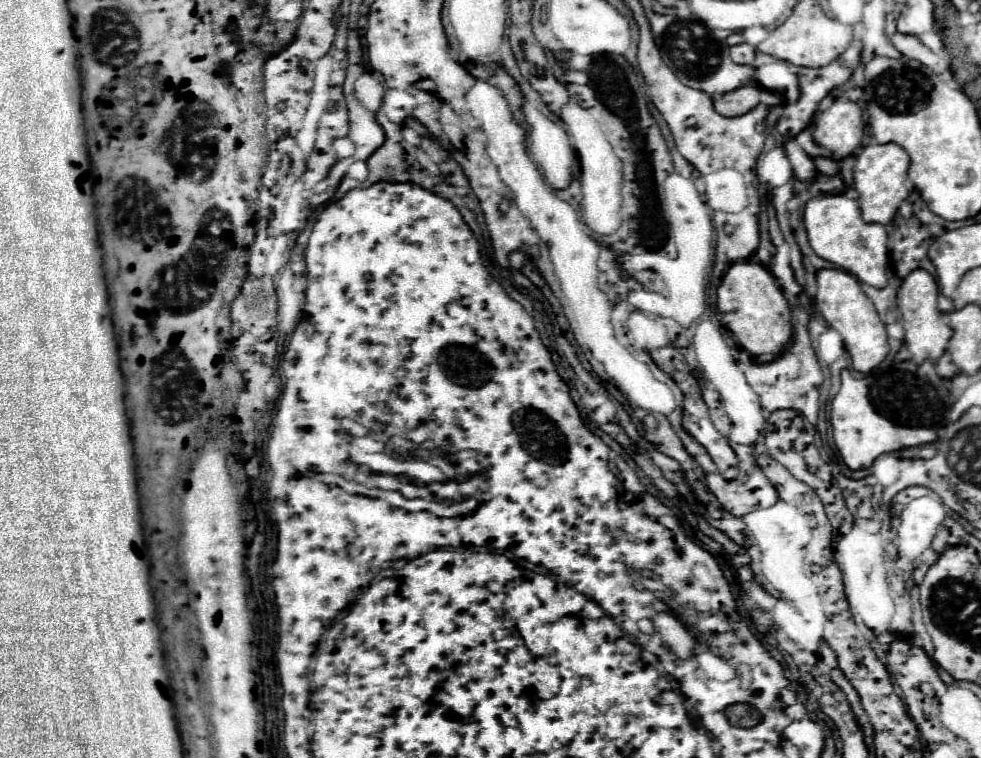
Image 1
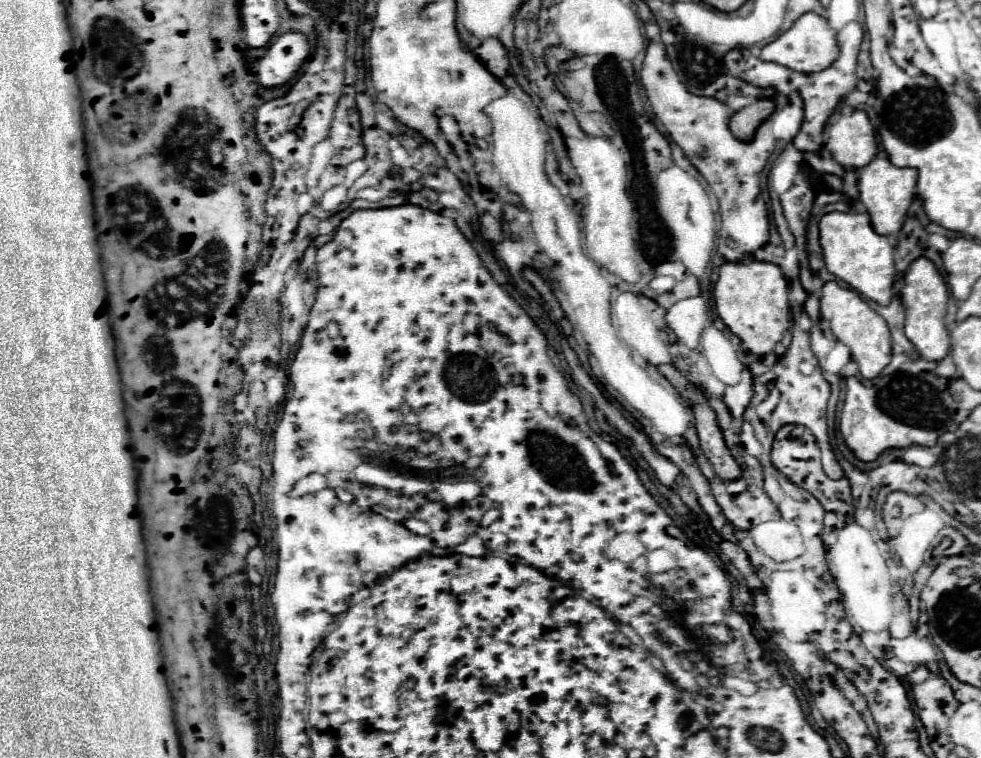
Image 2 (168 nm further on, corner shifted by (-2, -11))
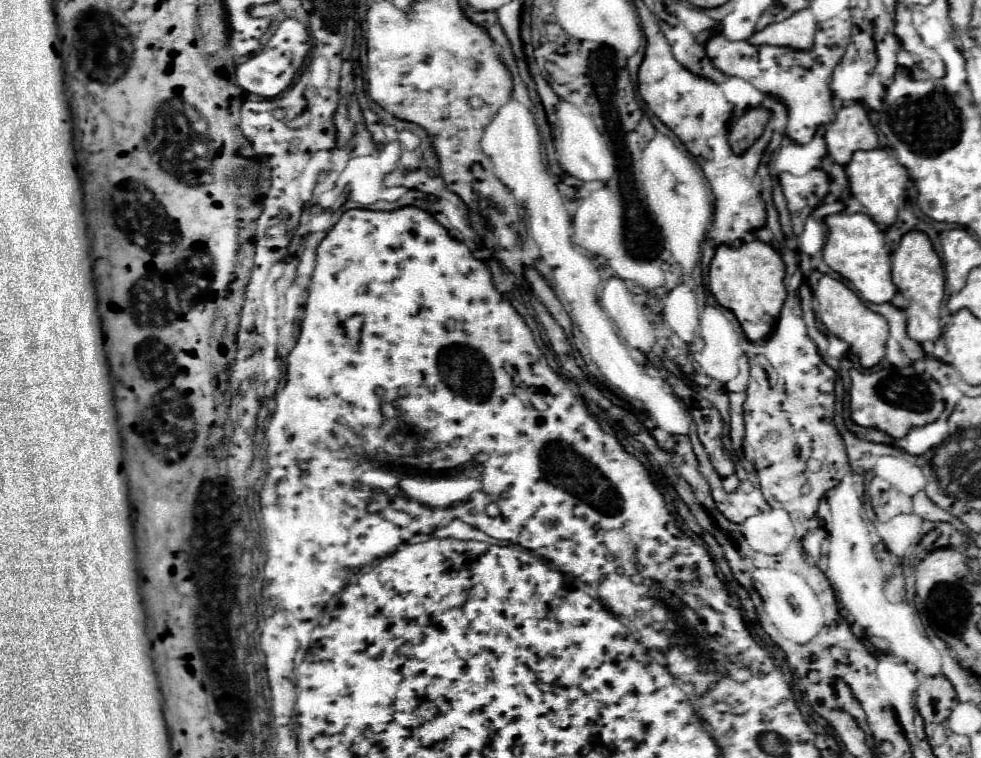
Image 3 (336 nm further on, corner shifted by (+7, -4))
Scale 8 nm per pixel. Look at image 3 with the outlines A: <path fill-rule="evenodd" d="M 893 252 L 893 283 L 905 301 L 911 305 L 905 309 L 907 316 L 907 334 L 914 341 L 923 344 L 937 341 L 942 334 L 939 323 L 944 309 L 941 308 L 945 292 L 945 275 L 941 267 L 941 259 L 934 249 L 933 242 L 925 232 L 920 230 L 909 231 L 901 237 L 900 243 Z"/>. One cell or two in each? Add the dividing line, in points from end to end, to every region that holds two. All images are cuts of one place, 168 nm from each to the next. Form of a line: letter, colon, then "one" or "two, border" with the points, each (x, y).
A: one

